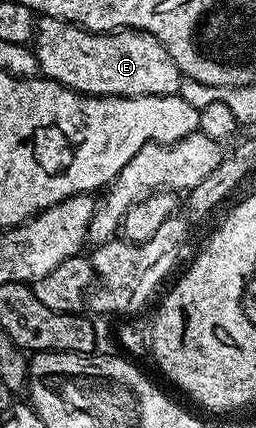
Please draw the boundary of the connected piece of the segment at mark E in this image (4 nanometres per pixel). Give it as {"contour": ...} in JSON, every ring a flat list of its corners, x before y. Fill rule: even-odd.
{"contour":[[39,17,32,39,34,55,38,57,38,69,41,77,50,78,81,94,94,94,98,98,135,98,136,96,168,96,179,93,184,76,178,65,168,56,165,46,156,40,156,36,144,34,140,30,119,30,112,34,92,34,65,22,59,18]]}

